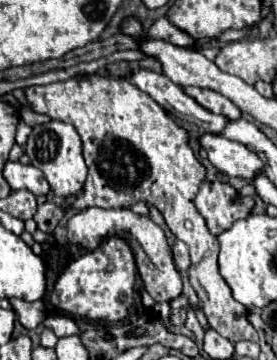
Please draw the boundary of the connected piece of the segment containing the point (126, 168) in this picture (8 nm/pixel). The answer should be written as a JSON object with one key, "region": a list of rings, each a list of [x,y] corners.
{"region":[[[91,74],[85,80],[71,78],[47,86],[33,86],[25,90],[25,96],[31,102],[33,112],[73,124],[81,136],[89,174],[77,204],[81,208],[131,208],[137,202],[149,202],[155,206],[163,214],[169,230],[191,250],[189,282],[203,302],[209,326],[233,344],[241,340],[257,342],[257,332],[247,320],[247,308],[233,300],[231,288],[219,274],[217,238],[209,232],[205,218],[197,212],[193,202],[207,170],[191,150],[189,132],[149,94],[141,92],[125,78]]]}

